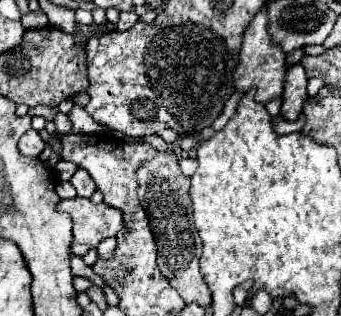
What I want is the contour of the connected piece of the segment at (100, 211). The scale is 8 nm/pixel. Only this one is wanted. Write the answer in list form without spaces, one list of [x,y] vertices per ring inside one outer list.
[[[74,197],[58,203],[60,213],[68,213],[74,219],[74,243],[72,253],[84,257],[90,249],[98,247],[98,243],[106,237],[116,237],[124,233],[122,213],[106,203],[94,205],[90,199]]]

